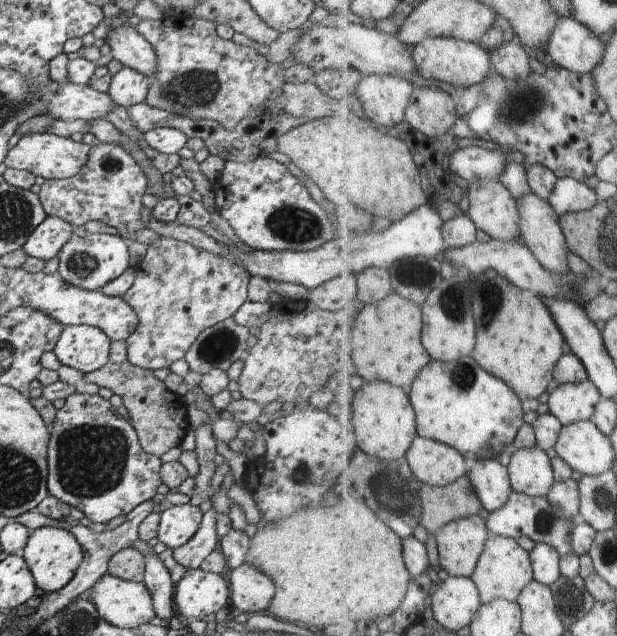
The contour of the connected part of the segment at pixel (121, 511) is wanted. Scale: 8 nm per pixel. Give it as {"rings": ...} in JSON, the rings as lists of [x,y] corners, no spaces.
{"rings":[[[74,392],[65,399],[64,406],[57,410],[53,426],[50,428],[51,438],[49,446],[47,447],[47,490],[50,495],[57,497],[60,501],[77,507],[88,519],[91,519],[93,526],[102,528],[109,521],[112,521],[114,517],[120,517],[120,515],[128,515],[132,509],[138,507],[141,503],[152,500],[157,494],[156,489],[163,483],[161,478],[161,465],[162,461],[158,456],[149,454],[142,446],[137,436],[137,431],[130,421],[124,419],[123,416],[118,414],[109,399],[104,399],[99,394],[83,394]]]}

